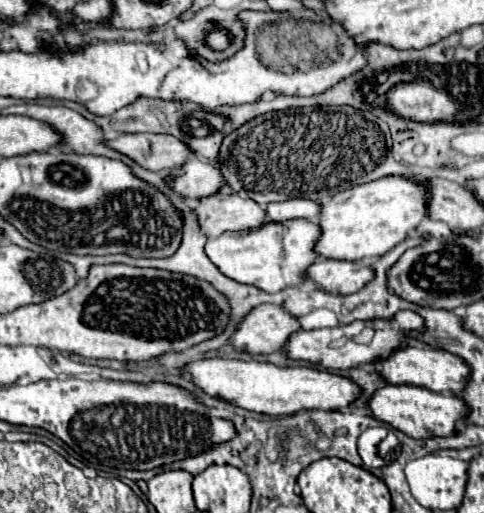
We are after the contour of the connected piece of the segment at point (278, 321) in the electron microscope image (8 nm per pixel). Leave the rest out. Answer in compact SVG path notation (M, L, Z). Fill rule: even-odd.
M258 305L246 315L246 321L232 337L232 345L238 351L252 355L268 355L280 351L288 337L300 329L298 317L290 315L278 305Z

